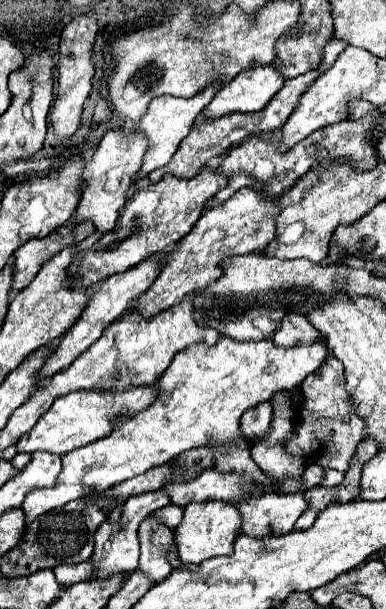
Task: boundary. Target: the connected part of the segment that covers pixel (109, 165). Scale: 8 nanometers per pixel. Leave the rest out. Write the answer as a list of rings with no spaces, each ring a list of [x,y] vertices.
[[[126,129],[108,131],[94,151],[92,159],[84,167],[84,189],[80,193],[80,203],[74,215],[74,223],[92,221],[98,233],[108,233],[116,227],[126,195],[132,189],[132,177],[142,165],[142,157],[148,151],[148,141],[140,133],[128,133]]]

